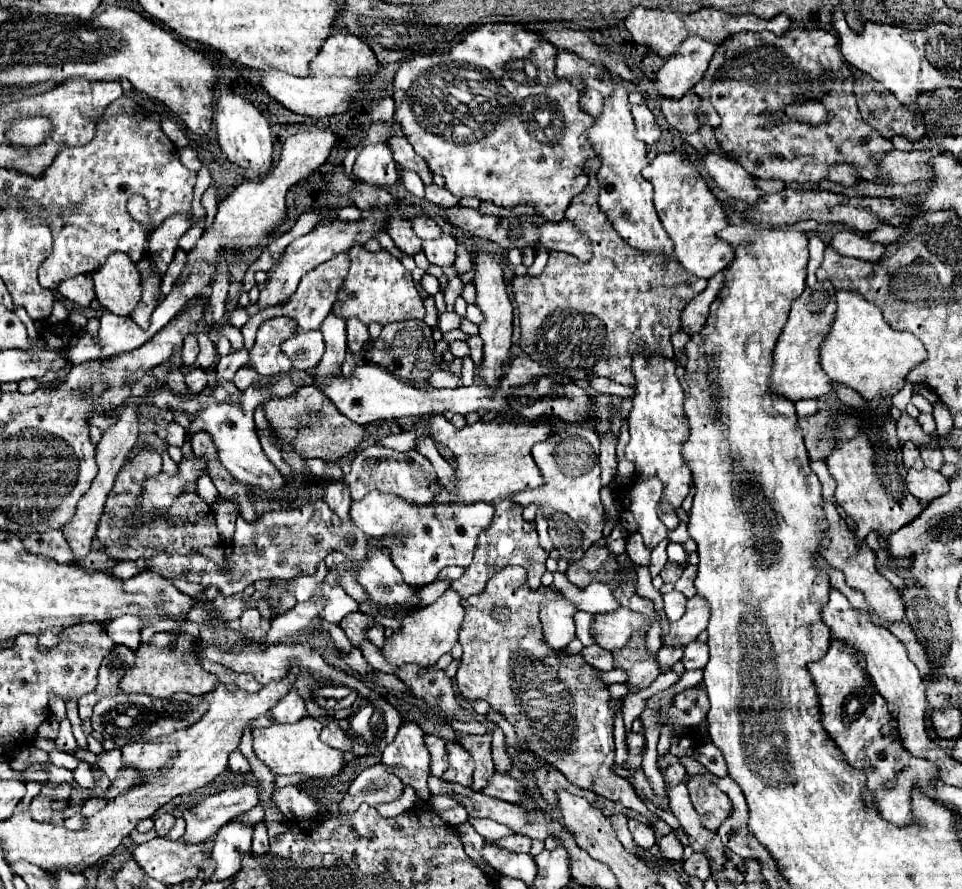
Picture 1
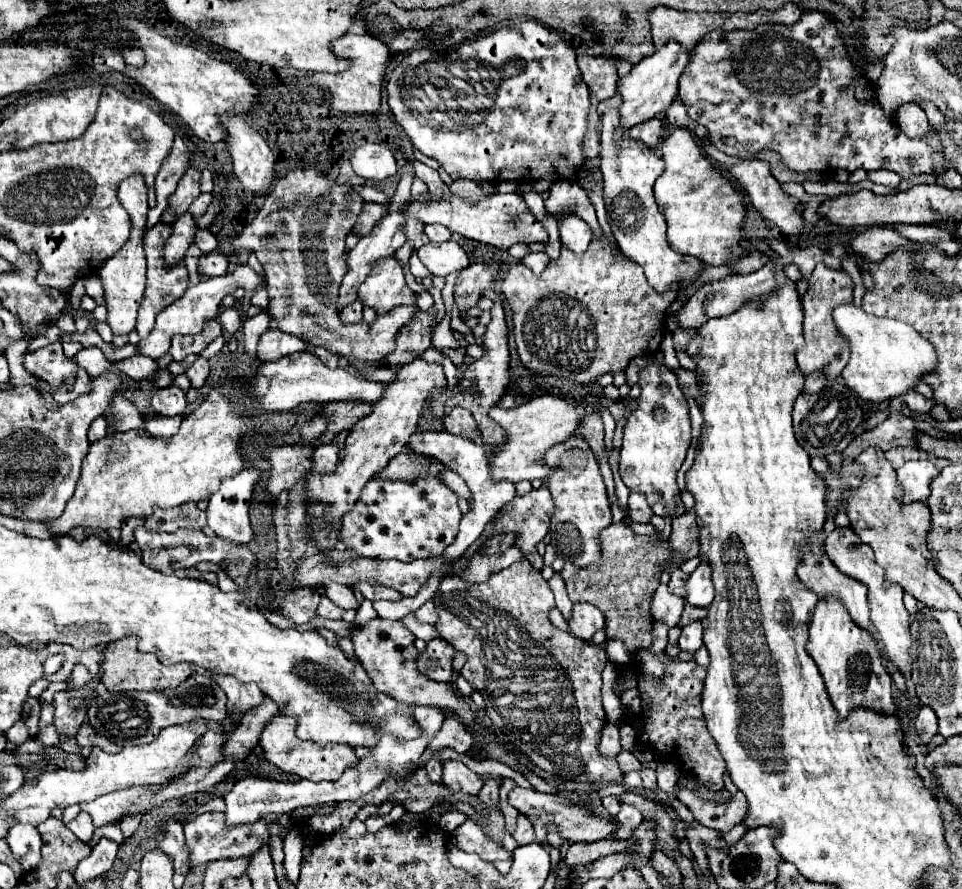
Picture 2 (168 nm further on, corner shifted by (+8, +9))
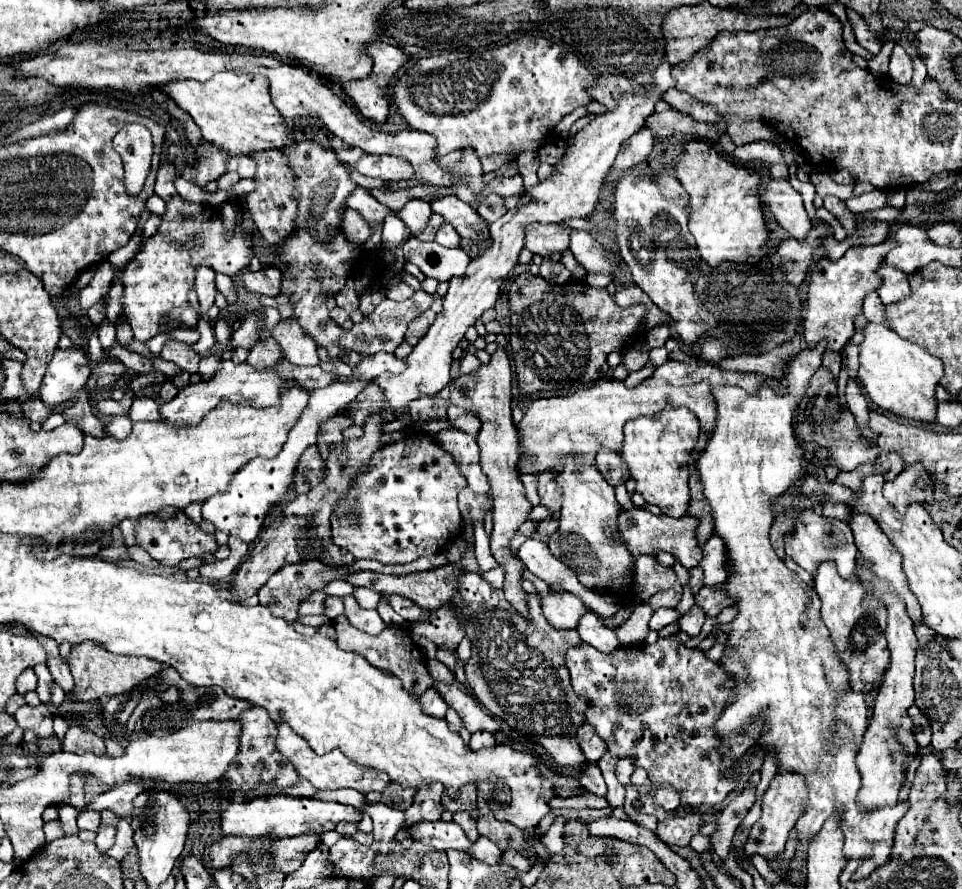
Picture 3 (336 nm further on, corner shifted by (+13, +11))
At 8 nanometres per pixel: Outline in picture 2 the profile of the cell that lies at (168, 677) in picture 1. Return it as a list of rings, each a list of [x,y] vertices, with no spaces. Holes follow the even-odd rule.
[[[131,635],[121,641],[109,643],[105,651],[105,659],[101,663],[101,683],[109,691],[161,691],[161,689],[173,689],[179,683],[183,683],[191,673],[191,663],[177,663],[165,667],[157,661],[153,653],[143,653],[137,649],[139,637]]]

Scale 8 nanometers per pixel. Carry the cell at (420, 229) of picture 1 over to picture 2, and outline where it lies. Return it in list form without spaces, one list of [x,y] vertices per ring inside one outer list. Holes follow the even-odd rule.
[[[425,225],[425,235],[431,239],[431,241],[449,241],[451,239],[451,231],[445,227],[445,225]]]

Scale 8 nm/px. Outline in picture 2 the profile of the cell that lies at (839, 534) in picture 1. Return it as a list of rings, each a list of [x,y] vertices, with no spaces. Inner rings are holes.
[[[835,527],[827,539],[825,539],[825,553],[827,557],[833,561],[833,565],[847,577],[861,581],[863,585],[867,585],[869,589],[869,607],[871,607],[871,621],[875,623],[883,645],[885,645],[885,653],[889,655],[889,659],[893,659],[893,663],[897,663],[897,667],[901,667],[901,673],[907,679],[907,691],[909,691],[909,701],[911,705],[917,705],[919,699],[917,695],[913,695],[913,683],[909,683],[909,613],[903,607],[903,589],[889,581],[885,575],[885,569],[877,563],[873,563],[873,549],[869,545],[863,545],[861,539],[857,539],[857,535],[853,535],[853,531],[849,527]]]

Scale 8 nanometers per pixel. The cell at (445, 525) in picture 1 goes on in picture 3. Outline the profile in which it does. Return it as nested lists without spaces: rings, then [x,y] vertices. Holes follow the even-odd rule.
[[[428,435],[408,437],[404,441],[386,445],[372,455],[368,465],[352,477],[348,493],[340,497],[332,511],[330,531],[332,543],[350,551],[356,559],[376,559],[380,563],[404,565],[424,555],[440,553],[448,543],[462,537],[462,517],[458,511],[458,493],[466,487],[466,477],[460,473],[452,453],[444,451],[436,439]]]

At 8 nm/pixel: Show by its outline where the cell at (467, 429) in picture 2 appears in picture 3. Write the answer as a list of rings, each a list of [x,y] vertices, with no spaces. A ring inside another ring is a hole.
[[[450,407],[448,409],[448,419],[454,423],[456,429],[462,429],[472,437],[476,437],[476,433],[480,431],[480,425],[482,425],[480,419],[474,413],[470,413],[466,409],[460,409],[460,407]]]

